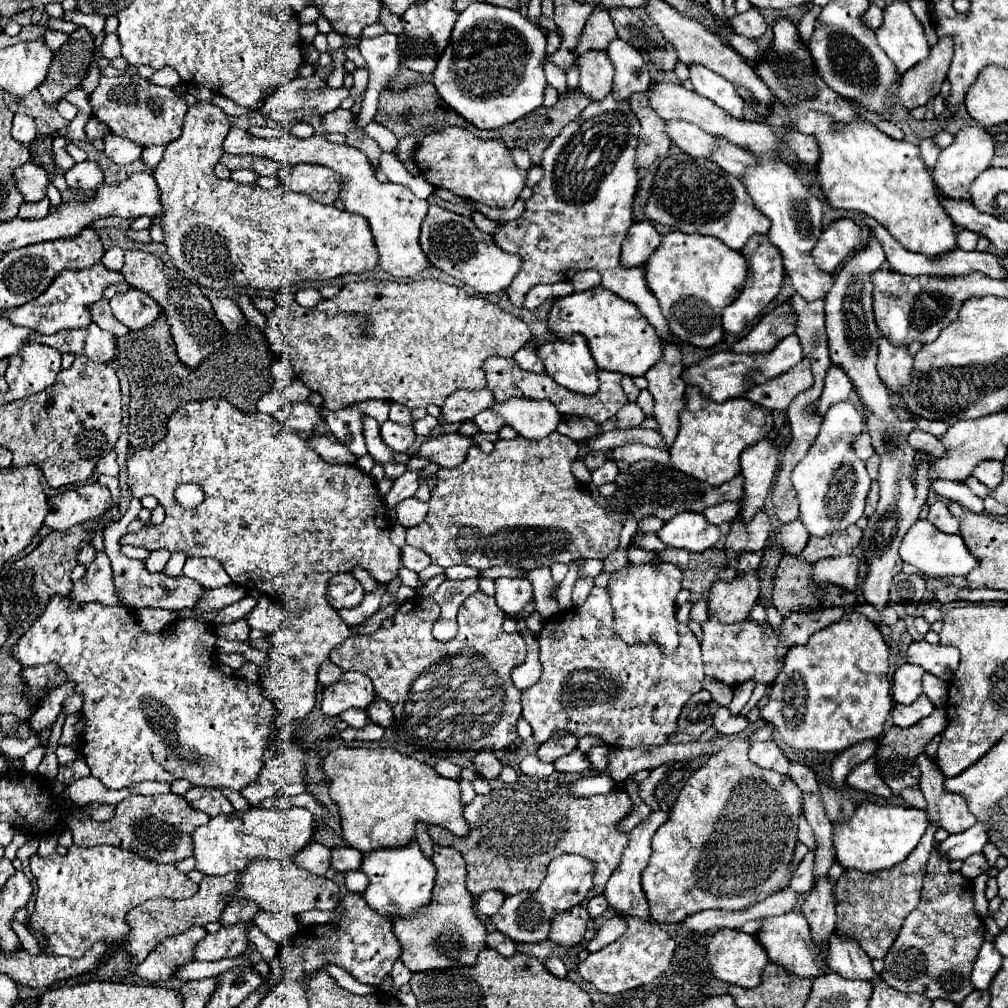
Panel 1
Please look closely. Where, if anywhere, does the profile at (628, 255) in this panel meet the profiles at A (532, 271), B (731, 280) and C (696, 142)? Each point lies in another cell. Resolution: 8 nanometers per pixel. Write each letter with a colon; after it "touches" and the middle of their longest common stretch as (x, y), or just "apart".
A: touches (621, 250)
B: touches (654, 251)
C: apart

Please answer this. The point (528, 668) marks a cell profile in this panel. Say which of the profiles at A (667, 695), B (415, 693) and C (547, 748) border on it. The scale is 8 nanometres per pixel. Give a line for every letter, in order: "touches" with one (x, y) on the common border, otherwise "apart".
A: touches (539, 661)
B: touches (518, 663)
C: apart

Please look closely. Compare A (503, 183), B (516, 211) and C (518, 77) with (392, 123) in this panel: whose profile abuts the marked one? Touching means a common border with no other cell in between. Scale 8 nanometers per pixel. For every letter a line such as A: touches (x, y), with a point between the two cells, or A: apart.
A: touches (452, 124)
B: apart
C: touches (450, 106)

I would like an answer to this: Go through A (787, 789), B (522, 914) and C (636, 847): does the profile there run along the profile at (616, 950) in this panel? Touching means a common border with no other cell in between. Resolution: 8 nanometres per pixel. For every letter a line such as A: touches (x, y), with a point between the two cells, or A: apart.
A: touches (657, 922)
B: apart
C: touches (636, 917)

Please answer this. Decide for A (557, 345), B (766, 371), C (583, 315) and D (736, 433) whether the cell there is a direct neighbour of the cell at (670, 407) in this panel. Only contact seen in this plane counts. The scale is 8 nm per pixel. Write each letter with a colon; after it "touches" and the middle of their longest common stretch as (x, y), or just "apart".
A: apart
B: touches (682, 379)
C: touches (659, 360)
D: touches (678, 418)

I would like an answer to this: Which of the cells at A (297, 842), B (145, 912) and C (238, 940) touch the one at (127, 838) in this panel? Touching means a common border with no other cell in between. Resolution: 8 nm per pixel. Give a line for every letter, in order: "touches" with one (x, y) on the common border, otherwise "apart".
A: touches (192, 835)
B: apart
C: apart

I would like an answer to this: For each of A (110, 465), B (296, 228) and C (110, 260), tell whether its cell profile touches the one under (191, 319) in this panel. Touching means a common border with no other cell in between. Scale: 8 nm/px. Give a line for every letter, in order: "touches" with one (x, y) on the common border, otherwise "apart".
A: apart
B: touches (183, 274)
C: touches (123, 260)

